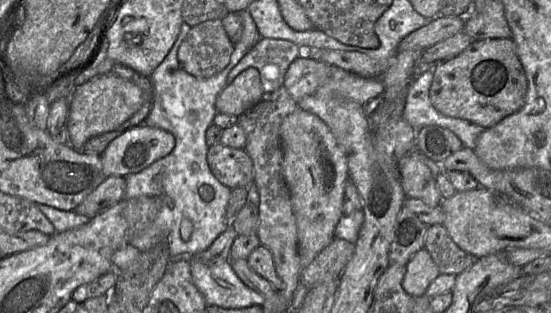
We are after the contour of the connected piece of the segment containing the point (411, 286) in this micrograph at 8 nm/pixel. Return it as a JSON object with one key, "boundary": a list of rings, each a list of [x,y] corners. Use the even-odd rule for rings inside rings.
{"boundary":[[[423,247],[406,264],[402,288],[412,297],[426,293],[429,284],[440,274],[429,252]]]}

